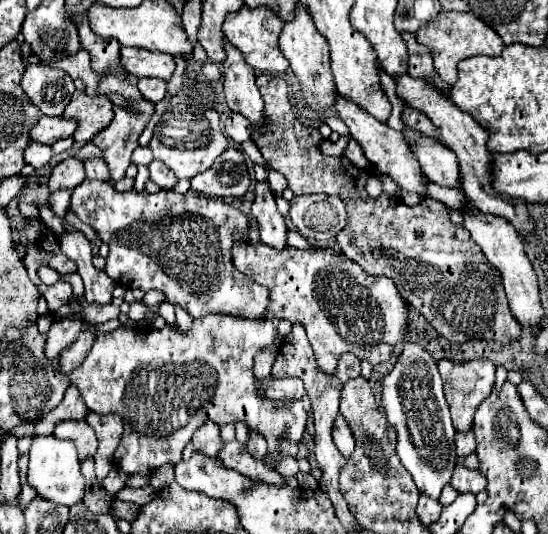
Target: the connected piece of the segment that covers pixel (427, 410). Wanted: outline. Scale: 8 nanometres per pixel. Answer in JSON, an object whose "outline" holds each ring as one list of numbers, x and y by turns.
{"outline":[[404,343,396,367,382,381,382,407,388,423,398,433,398,455,402,465,412,473,422,495,440,499,442,489,450,483,456,465,454,425,442,391,442,379,434,359,418,343]]}

